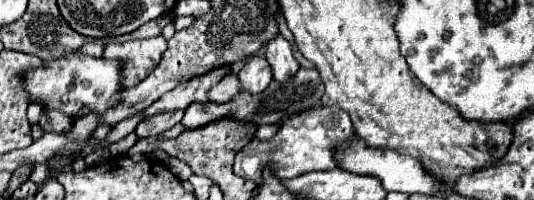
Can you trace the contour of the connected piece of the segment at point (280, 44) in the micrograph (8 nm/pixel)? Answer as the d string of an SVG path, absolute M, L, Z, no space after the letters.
M279 35L273 41L269 41L265 49L267 49L267 61L273 71L273 79L279 83L291 81L299 69L299 63L291 51L291 43Z

